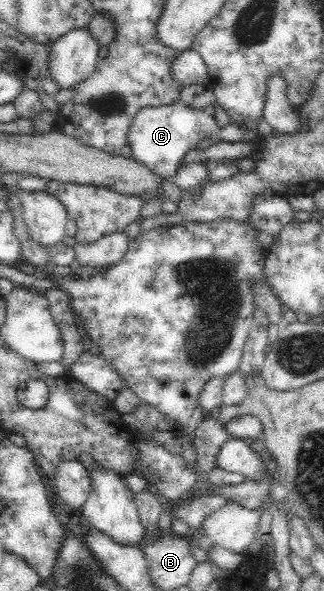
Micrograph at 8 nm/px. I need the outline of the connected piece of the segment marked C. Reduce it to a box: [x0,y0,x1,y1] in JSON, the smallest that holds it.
[127,101,257,179]

